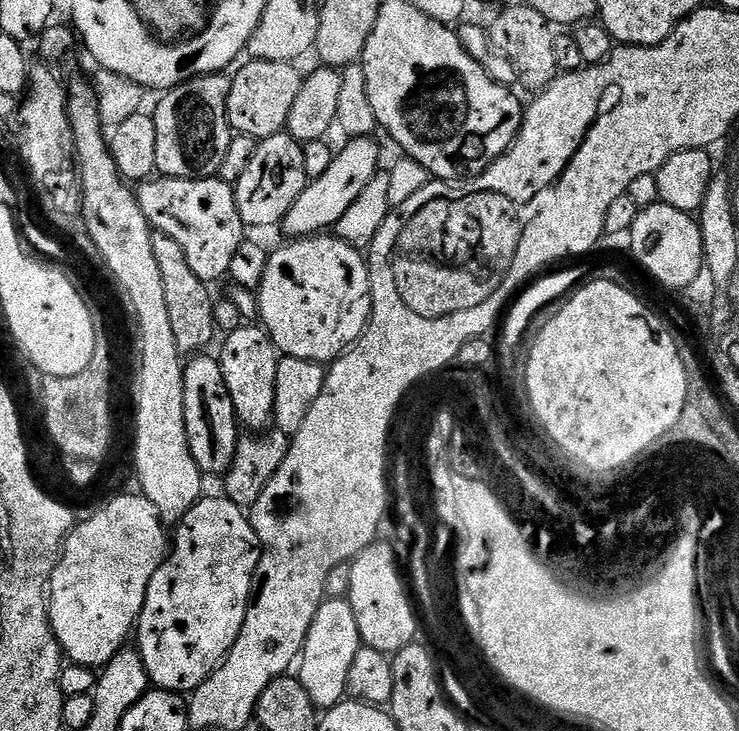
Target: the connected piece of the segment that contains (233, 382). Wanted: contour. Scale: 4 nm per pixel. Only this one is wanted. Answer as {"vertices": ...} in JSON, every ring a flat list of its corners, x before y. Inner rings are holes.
{"vertices":[[240,326,224,340,224,345,218,351,222,378,226,378,226,390,230,390,230,398,234,402,236,419,248,430,264,430,273,423,274,402,276,401,276,383,278,382,278,362,281,353,276,350,276,343,269,338,267,332,260,326]]}

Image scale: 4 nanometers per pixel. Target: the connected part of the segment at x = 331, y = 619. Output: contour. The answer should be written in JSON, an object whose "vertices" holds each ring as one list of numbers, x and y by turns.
{"vertices":[[325,599,320,605,318,614,314,614,314,622,310,622,310,630,306,634,304,651,298,657,298,677,306,693,317,709,327,710,341,703,348,696,347,679,350,666,357,657,362,641,358,630,358,618,354,618,352,604,347,600]]}

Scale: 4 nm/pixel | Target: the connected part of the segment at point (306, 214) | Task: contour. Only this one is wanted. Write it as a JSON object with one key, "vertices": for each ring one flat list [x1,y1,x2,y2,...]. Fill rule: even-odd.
{"vertices":[[352,138,344,149,337,151,332,157,330,166,317,180,309,180,306,190,298,194,298,202,290,206,282,225,282,231,288,238,303,238,327,233,335,229,336,223,350,210,350,205,370,186,370,178,374,178,380,164,380,148,372,138]]}

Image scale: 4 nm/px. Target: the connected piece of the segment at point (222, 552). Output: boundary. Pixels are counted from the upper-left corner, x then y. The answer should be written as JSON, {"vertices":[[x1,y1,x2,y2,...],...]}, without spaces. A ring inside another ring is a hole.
{"vertices":[[220,494,201,498,178,521,174,531,176,536,174,532,170,555,154,574,144,599,144,608,140,611,138,651,148,679,157,689,191,694,228,657,228,651,242,630,242,622,254,595,252,579,260,561,262,545,245,509]]}

